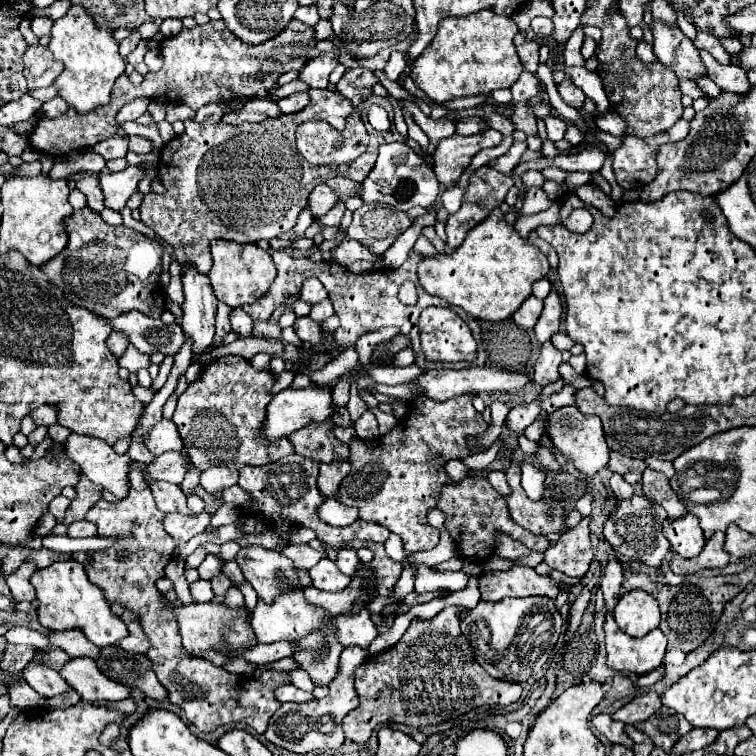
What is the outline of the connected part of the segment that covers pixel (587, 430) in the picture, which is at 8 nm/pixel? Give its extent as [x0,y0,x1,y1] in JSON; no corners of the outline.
[547,406,611,478]

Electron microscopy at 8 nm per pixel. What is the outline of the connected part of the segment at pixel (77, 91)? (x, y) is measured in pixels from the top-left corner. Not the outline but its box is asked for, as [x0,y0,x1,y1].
[49,6,125,114]

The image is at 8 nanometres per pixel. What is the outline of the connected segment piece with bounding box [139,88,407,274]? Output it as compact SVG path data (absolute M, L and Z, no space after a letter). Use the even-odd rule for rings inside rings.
M311 88L309 96L311 102L305 110L259 124L245 122L241 126L231 126L225 122L209 124L185 120L185 132L171 138L161 148L157 176L165 186L165 192L145 194L139 212L141 222L149 226L155 236L163 238L169 246L175 248L175 258L181 266L181 272L187 266L193 266L201 274L209 272L209 242L213 238L255 242L283 236L295 226L299 212L307 206L305 200L313 186L339 174L349 180L363 182L375 164L381 144L407 142L407 136L399 134L393 122L390 123L393 110L385 109L385 106L390 105L384 104L384 101L388 102L384 98L371 104L377 98L369 96L359 108L355 108L353 102L339 92ZM355 110L361 114L367 112L370 126L365 127L368 134L371 129L371 144L363 156L345 166L313 166L303 156L299 156L295 146L295 128L301 122L327 120L333 128L343 130L345 120Z

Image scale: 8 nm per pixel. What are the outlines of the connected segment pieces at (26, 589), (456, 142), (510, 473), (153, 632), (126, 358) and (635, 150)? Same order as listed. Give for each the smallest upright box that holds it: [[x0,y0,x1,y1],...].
[[7,562,37,602],[433,130,503,188],[507,464,563,534],[85,466,291,734],[117,344,149,372],[613,120,689,190]]

